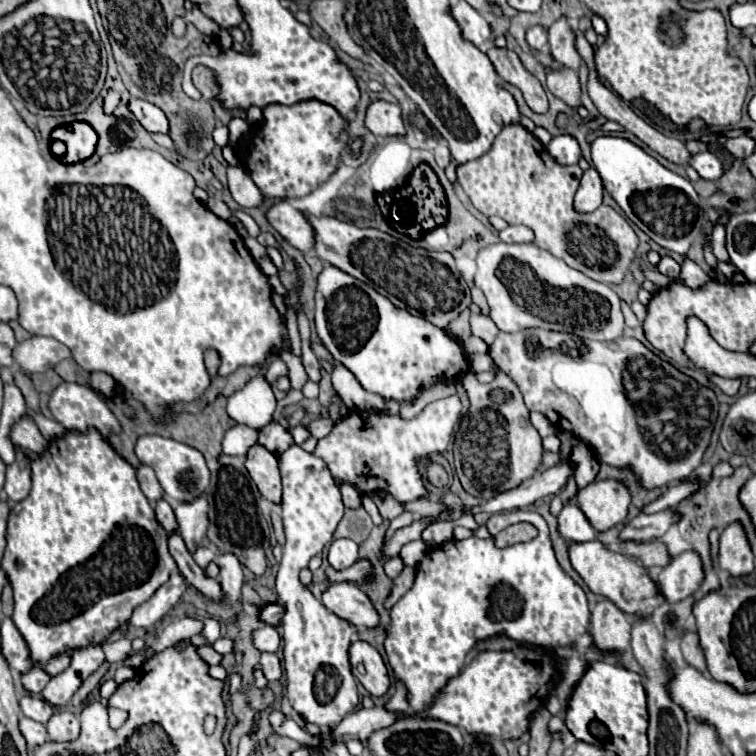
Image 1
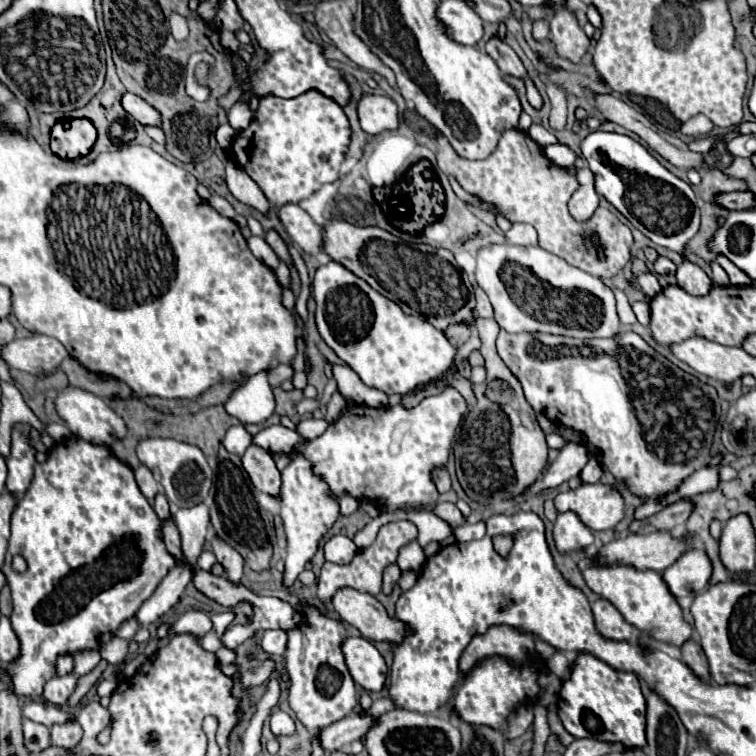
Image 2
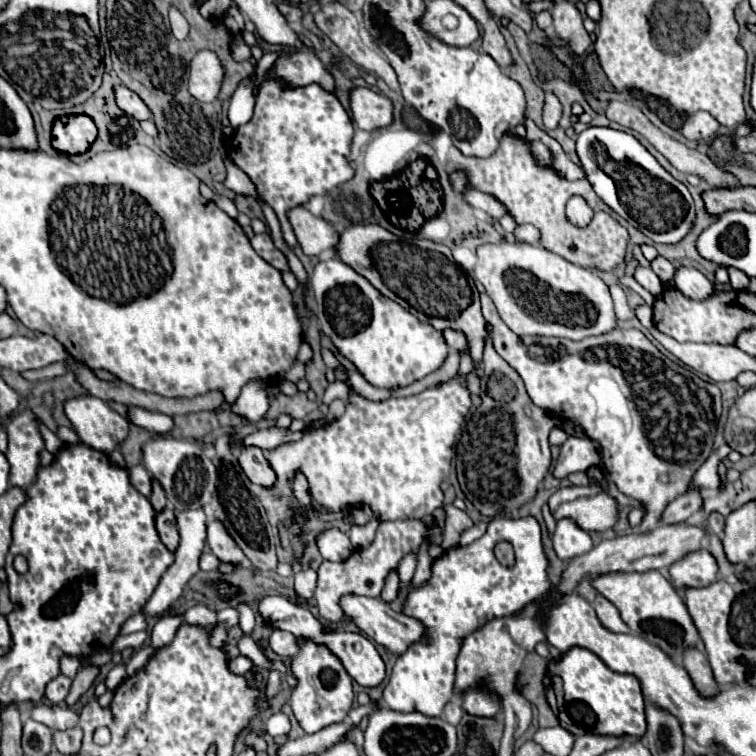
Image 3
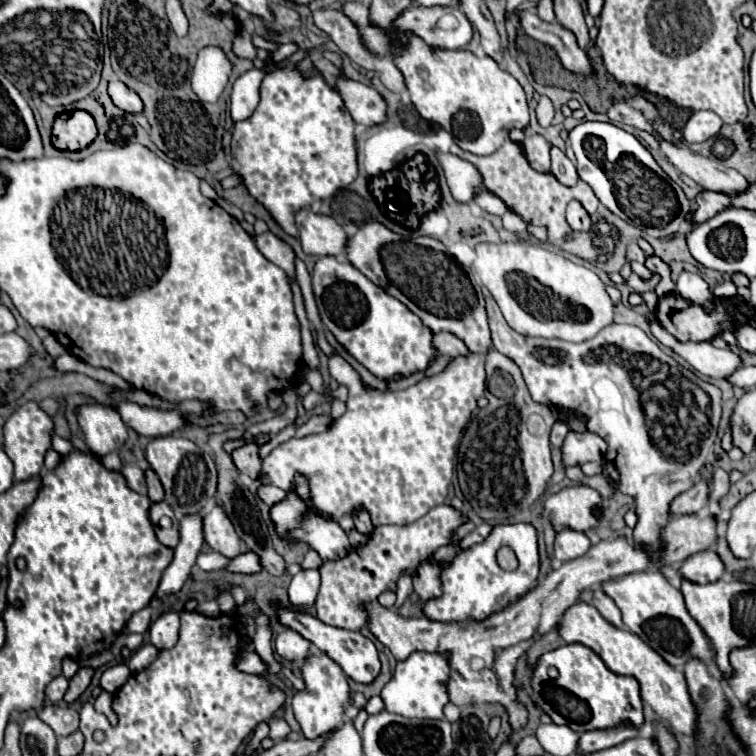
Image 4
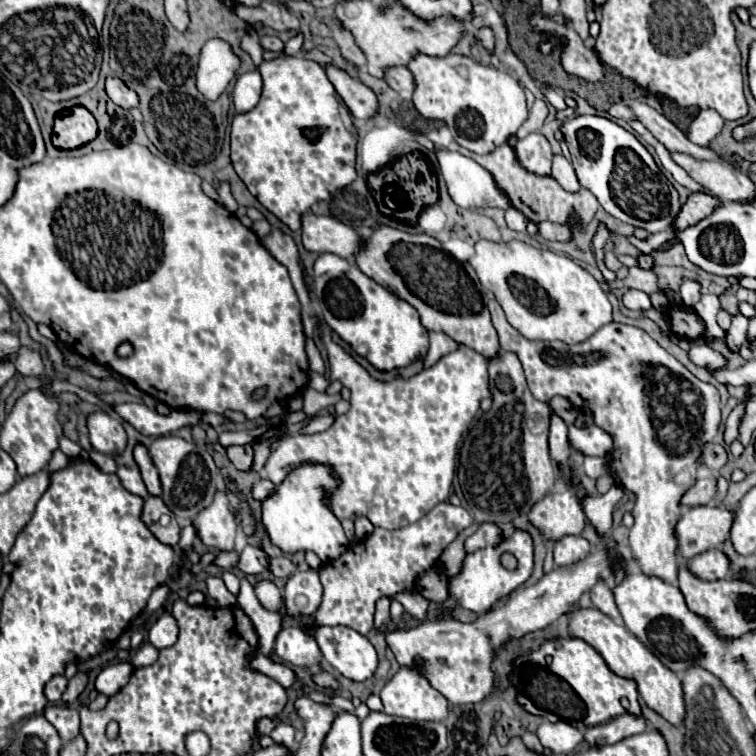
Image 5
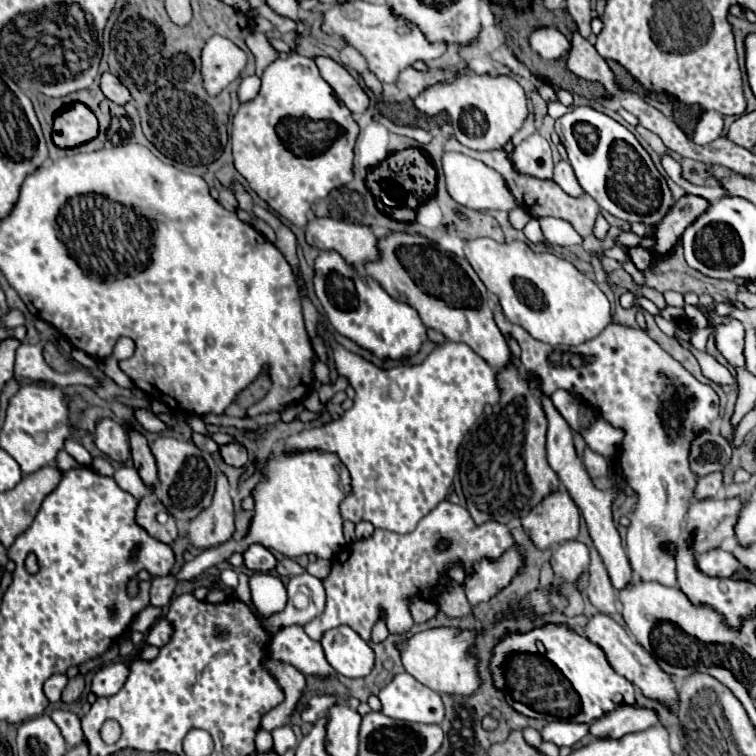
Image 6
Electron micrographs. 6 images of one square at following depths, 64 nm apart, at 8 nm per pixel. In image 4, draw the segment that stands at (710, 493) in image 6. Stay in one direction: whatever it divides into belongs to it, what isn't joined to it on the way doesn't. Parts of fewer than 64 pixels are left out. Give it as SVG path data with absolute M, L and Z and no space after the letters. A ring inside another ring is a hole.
M700 480L688 492L682 492L680 496L676 496L676 500L670 504L670 516L696 514L706 504L708 504L708 484L704 480Z

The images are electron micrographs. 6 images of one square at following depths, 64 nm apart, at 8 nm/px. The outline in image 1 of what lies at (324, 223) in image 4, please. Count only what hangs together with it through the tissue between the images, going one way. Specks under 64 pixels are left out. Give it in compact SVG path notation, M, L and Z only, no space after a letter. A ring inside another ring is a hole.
M282 200L272 204L266 212L266 218L272 228L296 250L306 252L312 248L312 228L308 228L308 220L304 220L304 214L292 208L288 202Z

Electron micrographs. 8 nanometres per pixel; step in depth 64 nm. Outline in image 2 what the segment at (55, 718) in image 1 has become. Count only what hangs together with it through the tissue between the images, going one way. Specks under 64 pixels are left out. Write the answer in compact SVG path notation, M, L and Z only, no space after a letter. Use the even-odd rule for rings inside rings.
M74 718L66 720L64 724L54 724L50 728L50 740L54 746L74 748L80 742L80 738L82 738L82 728Z

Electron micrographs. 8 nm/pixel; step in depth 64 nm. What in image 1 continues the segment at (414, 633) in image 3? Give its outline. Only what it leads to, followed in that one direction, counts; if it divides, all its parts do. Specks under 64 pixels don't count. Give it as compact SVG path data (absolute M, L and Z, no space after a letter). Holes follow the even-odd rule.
M338 582L322 592L322 604L336 616L364 628L378 624L378 614L370 598L350 582Z

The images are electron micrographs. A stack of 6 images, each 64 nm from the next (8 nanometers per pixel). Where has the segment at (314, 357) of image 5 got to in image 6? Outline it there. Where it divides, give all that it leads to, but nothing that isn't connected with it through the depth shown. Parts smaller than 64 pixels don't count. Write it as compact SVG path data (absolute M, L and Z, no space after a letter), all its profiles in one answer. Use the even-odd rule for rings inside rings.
M318 358L315 359L313 370L315 379L319 380L323 384L330 383L328 366L320 361Z

